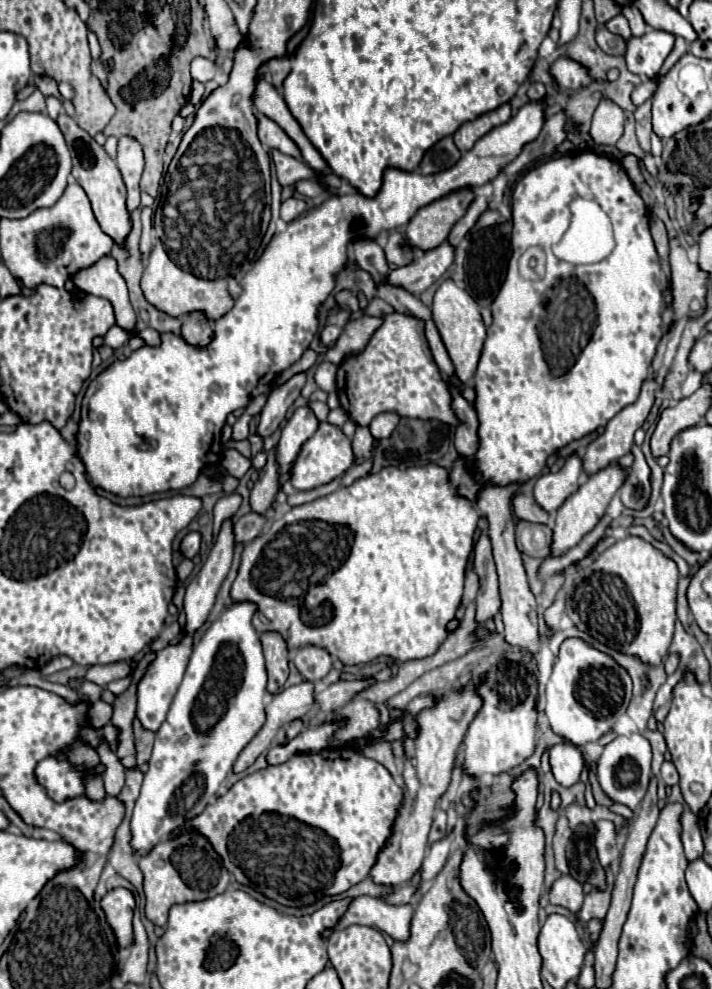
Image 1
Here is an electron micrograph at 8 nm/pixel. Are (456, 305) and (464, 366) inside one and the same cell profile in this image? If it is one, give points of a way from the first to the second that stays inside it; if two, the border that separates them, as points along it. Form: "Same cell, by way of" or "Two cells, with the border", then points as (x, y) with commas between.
Same cell, by way of (468, 362)

